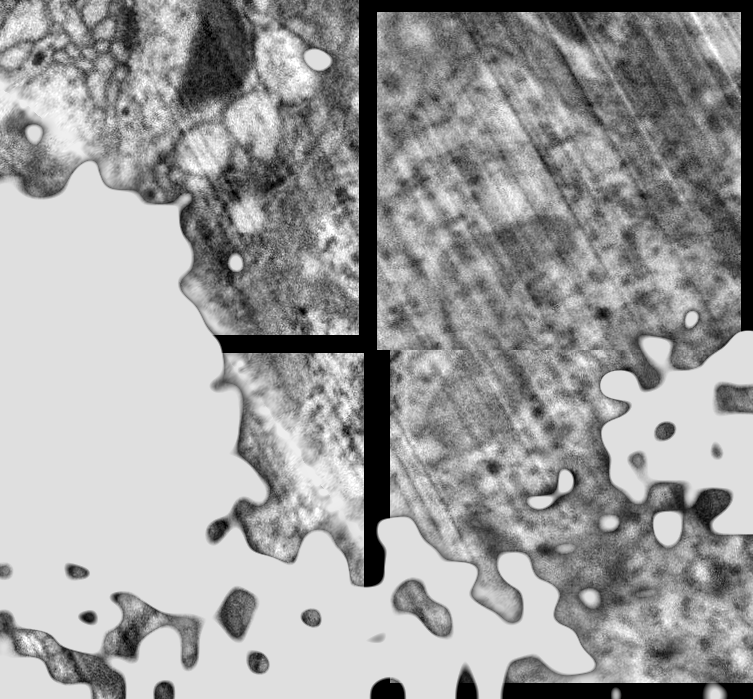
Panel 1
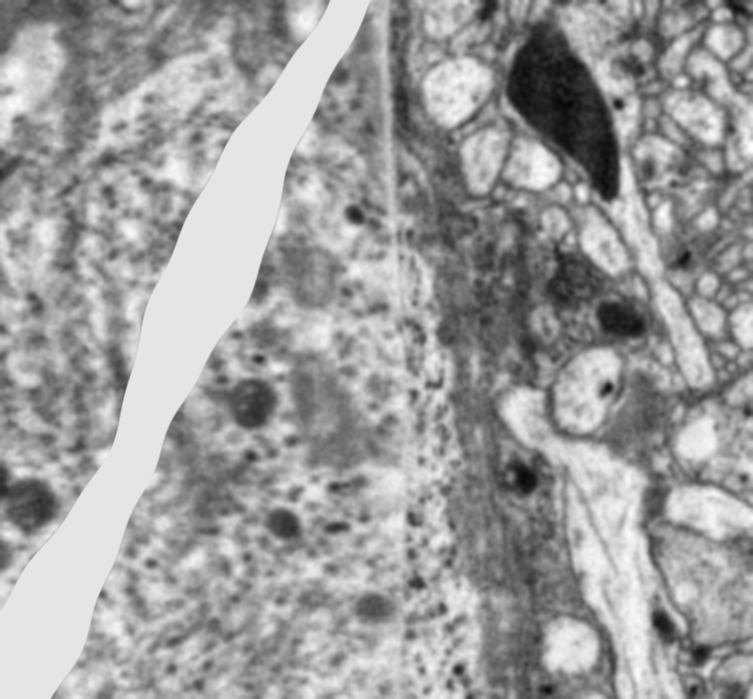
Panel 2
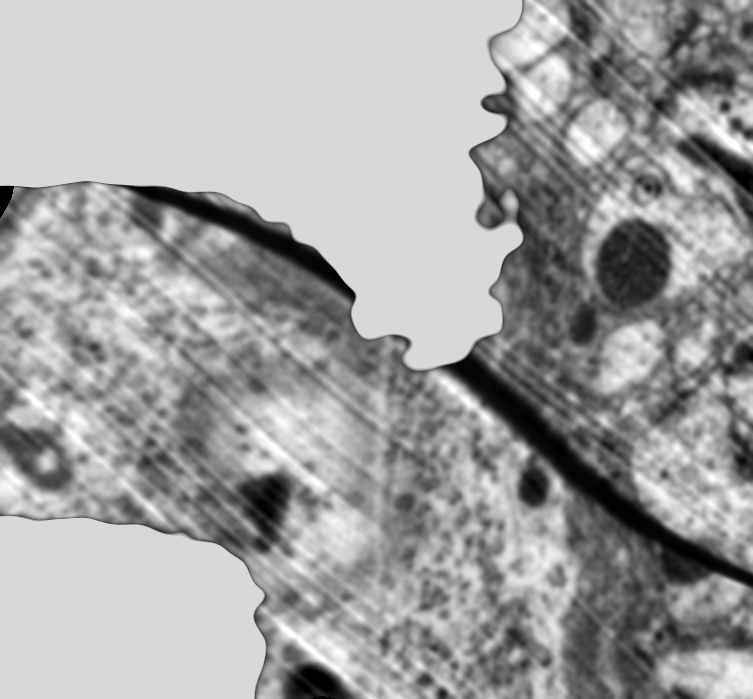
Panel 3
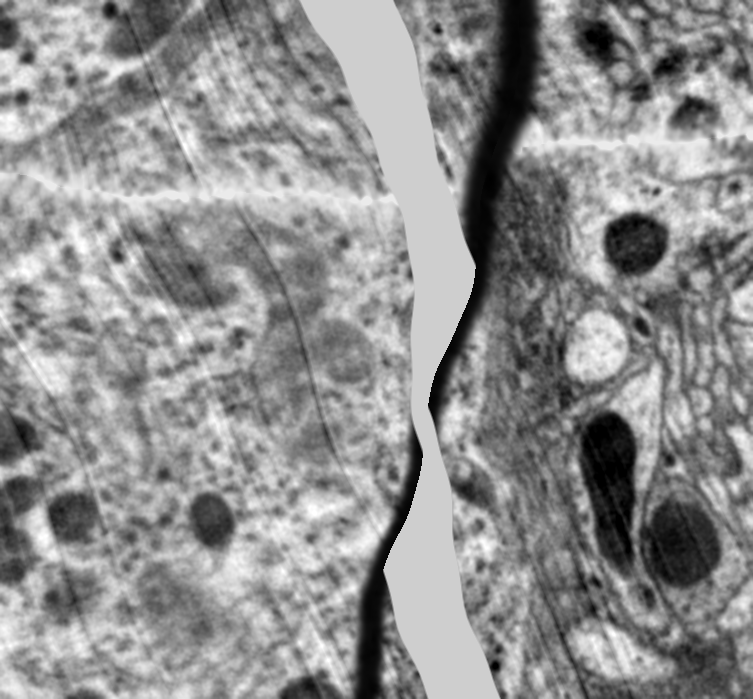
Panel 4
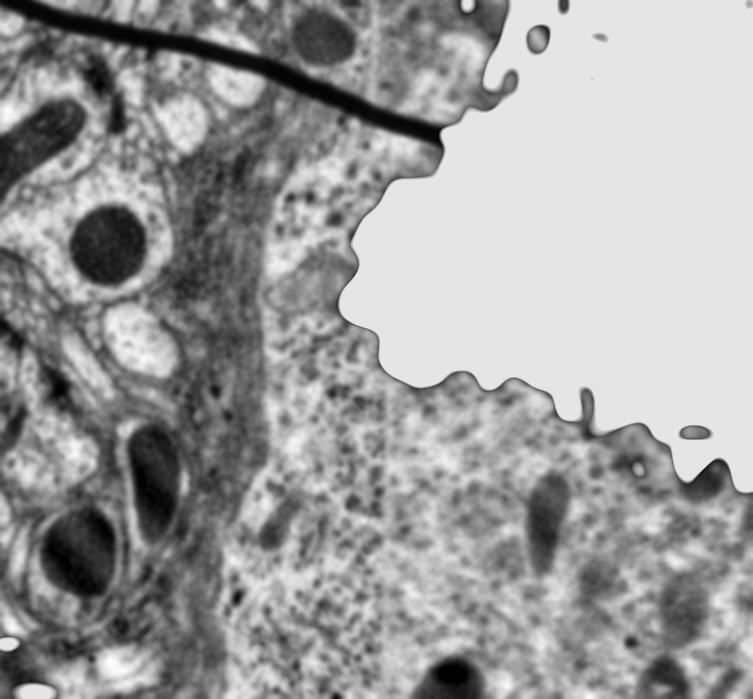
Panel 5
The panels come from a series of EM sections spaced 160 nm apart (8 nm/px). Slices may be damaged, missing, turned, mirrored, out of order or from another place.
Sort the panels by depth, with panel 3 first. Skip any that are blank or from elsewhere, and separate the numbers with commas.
3, 5, 4, 1, 2

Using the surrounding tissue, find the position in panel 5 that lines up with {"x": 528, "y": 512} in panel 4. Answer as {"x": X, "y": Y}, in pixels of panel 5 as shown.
{"x": 244, "y": 521}

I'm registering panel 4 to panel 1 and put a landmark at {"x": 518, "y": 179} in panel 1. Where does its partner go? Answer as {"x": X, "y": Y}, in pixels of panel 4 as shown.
{"x": 210, "y": 173}

